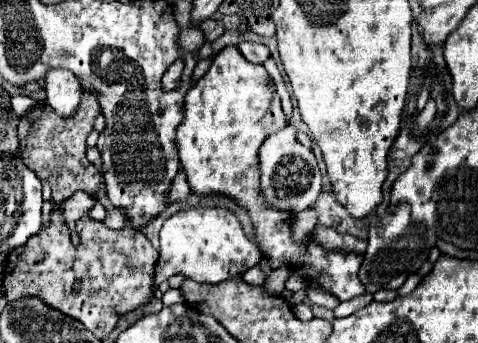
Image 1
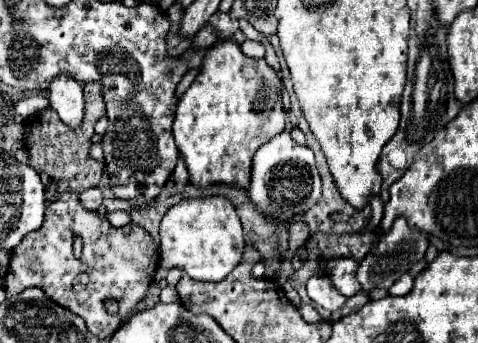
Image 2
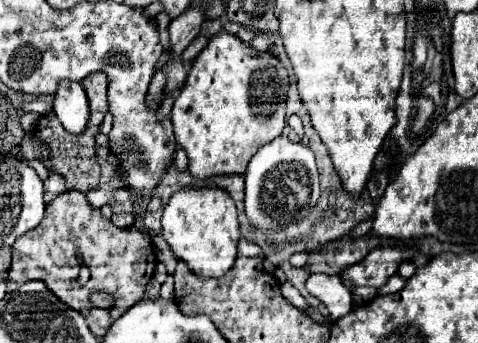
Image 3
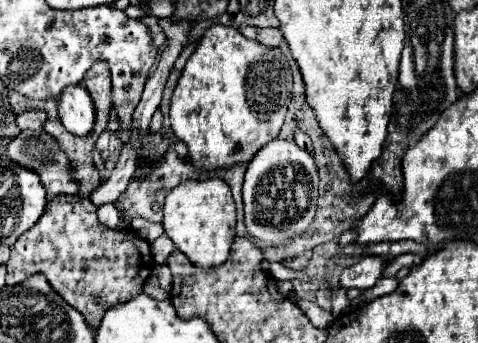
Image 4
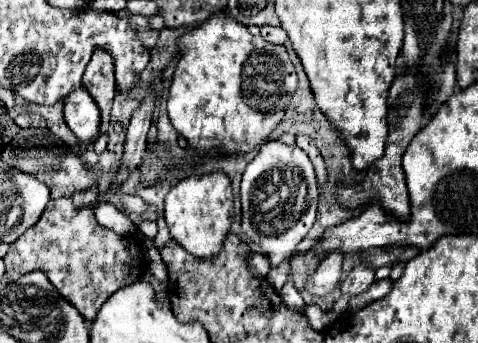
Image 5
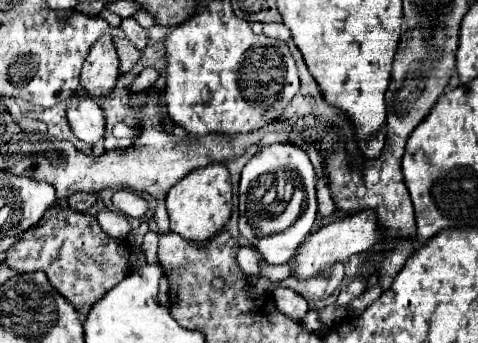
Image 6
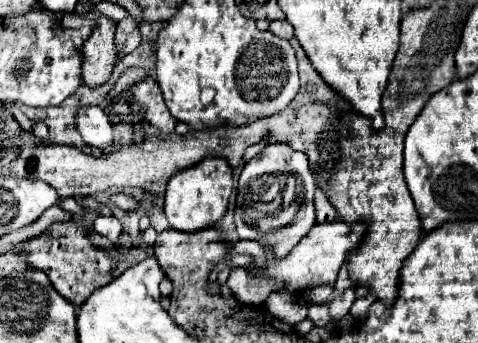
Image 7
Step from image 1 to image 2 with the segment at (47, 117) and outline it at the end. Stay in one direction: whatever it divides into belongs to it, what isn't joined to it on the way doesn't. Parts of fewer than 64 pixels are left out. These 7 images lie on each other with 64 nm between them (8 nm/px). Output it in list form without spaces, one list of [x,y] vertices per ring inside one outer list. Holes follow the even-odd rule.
[[[86,82],[84,84],[86,96],[86,110],[84,110],[84,124],[72,132],[72,128],[64,128],[64,124],[54,124],[54,112],[44,110],[36,116],[26,120],[26,148],[30,154],[30,166],[38,172],[46,172],[50,178],[58,180],[58,192],[84,192],[92,186],[98,186],[102,178],[102,164],[90,156],[94,124],[106,114],[102,84],[100,82]]]

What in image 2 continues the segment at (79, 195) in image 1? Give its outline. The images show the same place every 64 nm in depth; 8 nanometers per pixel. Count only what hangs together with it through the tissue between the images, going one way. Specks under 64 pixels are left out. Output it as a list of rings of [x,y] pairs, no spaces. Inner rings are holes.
[[[96,186],[96,188],[90,188],[88,192],[82,192],[82,194],[80,194],[80,200],[82,200],[84,208],[88,208],[88,210],[98,210],[98,208],[102,206],[102,202],[104,202],[104,196],[102,196],[100,188]]]

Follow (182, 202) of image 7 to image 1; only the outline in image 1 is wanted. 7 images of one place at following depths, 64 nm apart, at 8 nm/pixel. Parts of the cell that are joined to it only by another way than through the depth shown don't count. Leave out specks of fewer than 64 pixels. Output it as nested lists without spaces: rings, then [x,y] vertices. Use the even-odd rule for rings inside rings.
[[[196,206],[180,210],[164,222],[160,230],[160,260],[156,274],[162,274],[164,278],[182,274],[196,282],[218,284],[256,266],[260,258],[262,252],[244,236],[242,226],[232,210]]]

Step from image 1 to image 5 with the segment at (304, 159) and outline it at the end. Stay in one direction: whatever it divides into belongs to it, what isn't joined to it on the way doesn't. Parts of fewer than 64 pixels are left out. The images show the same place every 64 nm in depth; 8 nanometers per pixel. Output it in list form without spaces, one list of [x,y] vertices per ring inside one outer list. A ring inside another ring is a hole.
[[[276,140],[266,142],[256,154],[256,158],[250,160],[244,170],[240,198],[242,198],[242,232],[248,236],[250,242],[262,248],[262,252],[270,260],[270,266],[278,266],[280,262],[292,256],[292,252],[296,250],[296,246],[302,242],[302,238],[308,234],[316,220],[318,184],[310,158],[296,144],[286,146]],[[298,192],[300,196],[304,196],[300,218],[288,220],[286,214],[290,212]]]

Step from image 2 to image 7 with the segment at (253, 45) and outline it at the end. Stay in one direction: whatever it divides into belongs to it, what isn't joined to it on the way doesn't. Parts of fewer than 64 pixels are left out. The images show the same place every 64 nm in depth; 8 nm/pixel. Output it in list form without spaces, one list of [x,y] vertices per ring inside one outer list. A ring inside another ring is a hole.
[[[274,20],[274,22],[270,24],[270,30],[272,30],[272,32],[276,32],[276,34],[280,34],[280,36],[282,36],[282,38],[286,38],[286,40],[292,40],[292,38],[294,38],[292,24],[290,24],[290,22],[286,22],[286,20]]]

